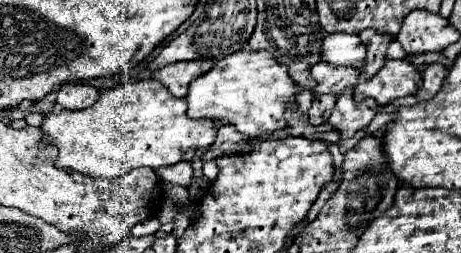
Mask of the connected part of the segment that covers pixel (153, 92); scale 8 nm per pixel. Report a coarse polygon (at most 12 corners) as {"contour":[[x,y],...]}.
{"contour":[[148,79],[44,117],[56,165],[116,179],[212,145]]}

